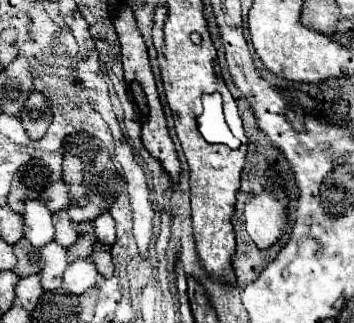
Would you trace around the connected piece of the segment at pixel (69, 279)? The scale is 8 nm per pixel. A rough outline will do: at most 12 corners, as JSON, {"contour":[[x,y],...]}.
{"contour":[[91,258],[69,264],[63,288],[75,296],[97,282]]}

